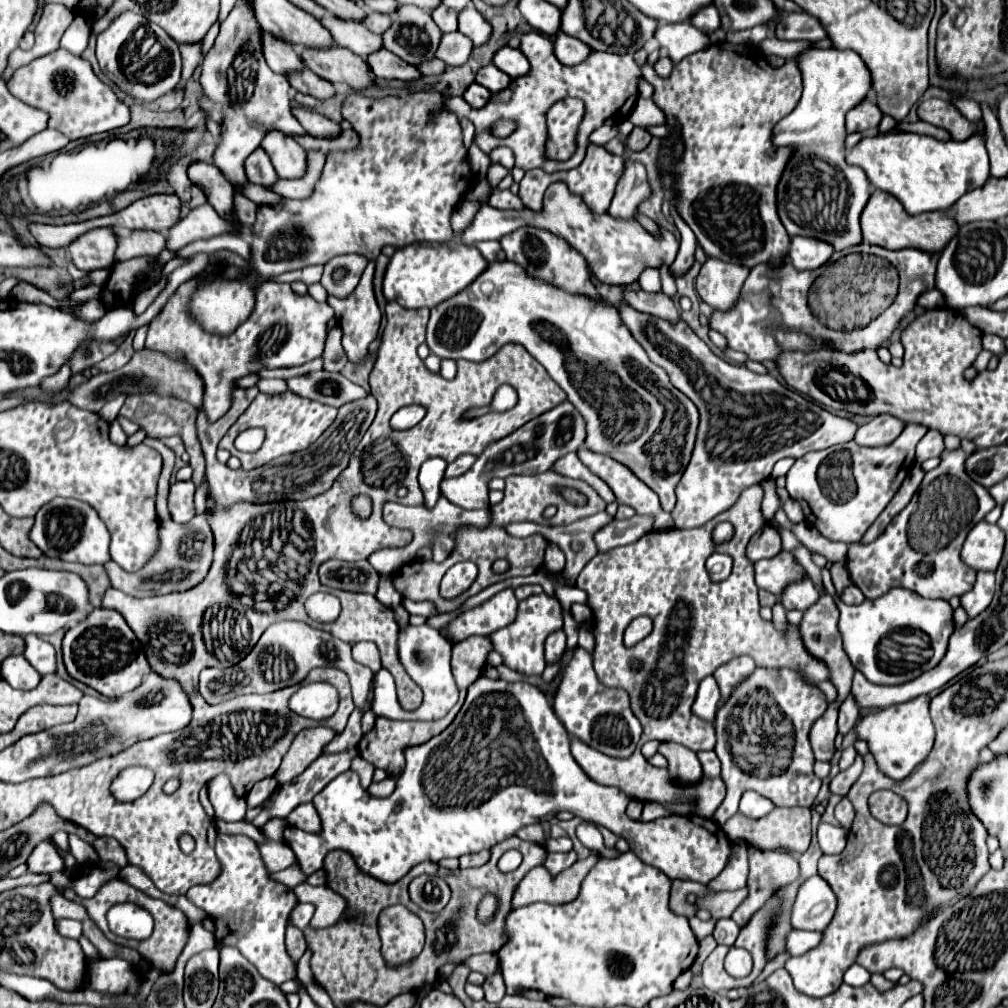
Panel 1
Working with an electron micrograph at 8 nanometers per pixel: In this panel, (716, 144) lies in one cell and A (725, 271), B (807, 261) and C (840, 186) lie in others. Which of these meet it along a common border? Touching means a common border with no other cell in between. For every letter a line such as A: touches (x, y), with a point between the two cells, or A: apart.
A: touches (730, 262)
B: touches (788, 249)
C: touches (785, 147)

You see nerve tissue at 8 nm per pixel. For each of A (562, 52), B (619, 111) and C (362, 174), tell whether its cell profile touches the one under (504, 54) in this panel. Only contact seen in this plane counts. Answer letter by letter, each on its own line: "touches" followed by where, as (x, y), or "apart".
A: apart
B: touches (527, 60)
C: apart

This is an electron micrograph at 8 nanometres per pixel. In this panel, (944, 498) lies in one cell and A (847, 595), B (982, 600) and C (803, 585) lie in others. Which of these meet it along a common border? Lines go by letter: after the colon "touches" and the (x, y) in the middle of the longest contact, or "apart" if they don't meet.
A: touches (859, 590)
B: touches (972, 586)
C: apart

